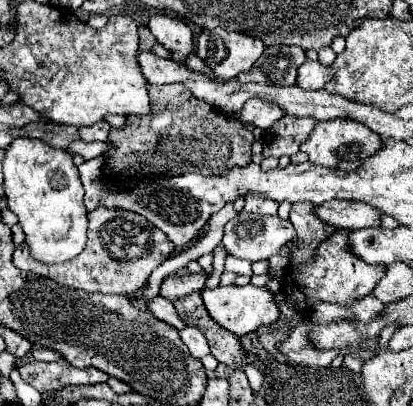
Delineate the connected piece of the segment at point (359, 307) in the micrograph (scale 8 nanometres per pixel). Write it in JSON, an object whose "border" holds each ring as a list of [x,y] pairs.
{"border":[[[368,294],[368,296],[358,298],[356,302],[348,304],[348,308],[356,320],[374,320],[374,316],[378,316],[378,312],[382,312],[384,304],[376,296]]]}

